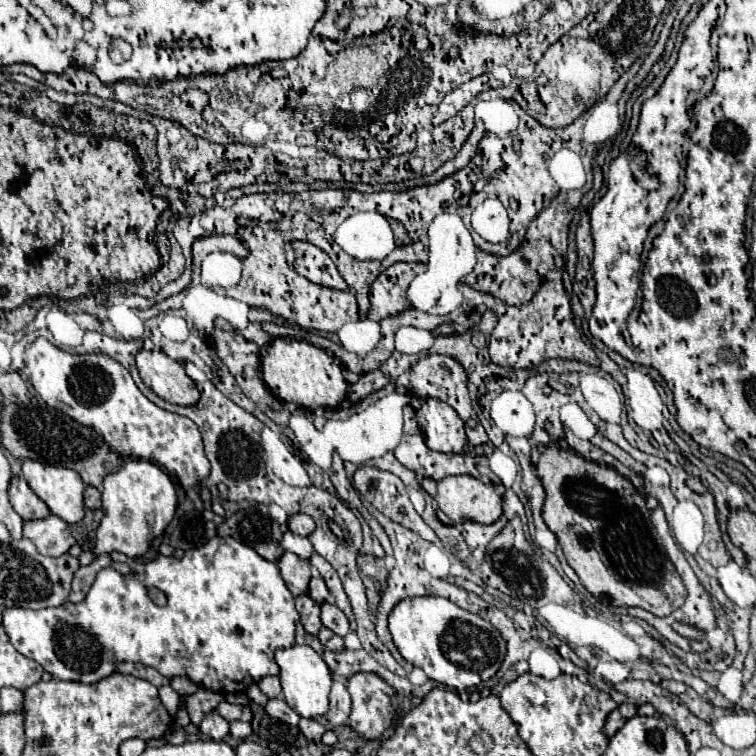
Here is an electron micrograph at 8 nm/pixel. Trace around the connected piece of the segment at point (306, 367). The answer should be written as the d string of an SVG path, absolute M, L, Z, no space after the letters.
M277 338L267 348L261 360L263 380L269 390L285 402L295 402L301 408L315 410L319 406L335 408L345 396L349 384L341 374L341 364L329 356L323 348L317 348L305 340L293 338Z

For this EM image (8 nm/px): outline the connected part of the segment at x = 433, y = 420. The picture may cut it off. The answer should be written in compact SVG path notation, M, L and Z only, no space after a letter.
M425 400L421 406L421 430L425 444L437 452L461 452L467 444L463 420L459 414L443 400Z

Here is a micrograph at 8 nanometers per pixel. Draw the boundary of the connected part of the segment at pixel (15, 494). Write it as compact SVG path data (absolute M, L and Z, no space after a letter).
M21 476L11 478L9 500L11 500L11 506L15 508L15 512L23 520L39 520L39 518L47 518L51 514L47 504L29 488L27 480Z

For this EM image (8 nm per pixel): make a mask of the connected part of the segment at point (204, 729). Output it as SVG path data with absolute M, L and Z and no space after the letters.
M215 710L209 712L203 722L201 722L201 734L207 736L207 738L213 738L217 742L221 742L227 734L229 734L229 722L225 718L221 718Z

